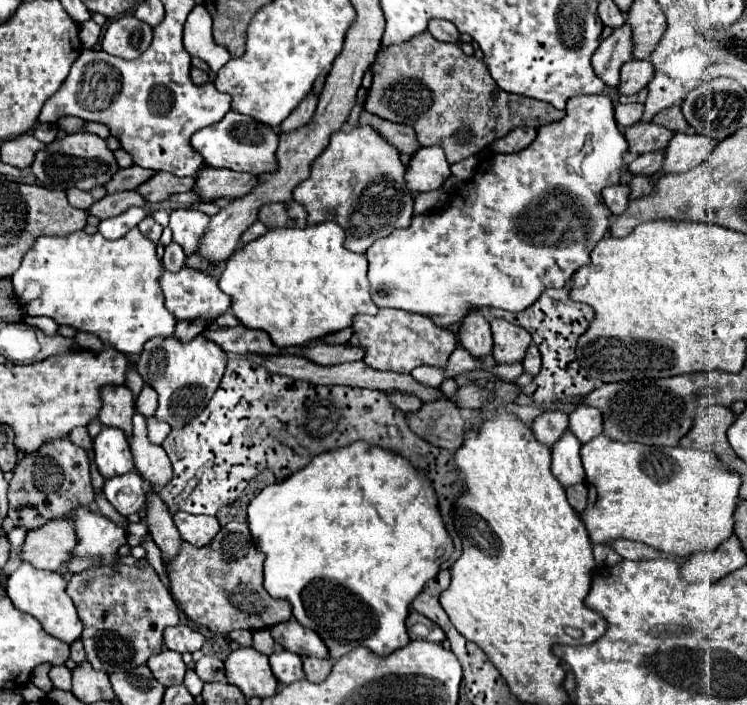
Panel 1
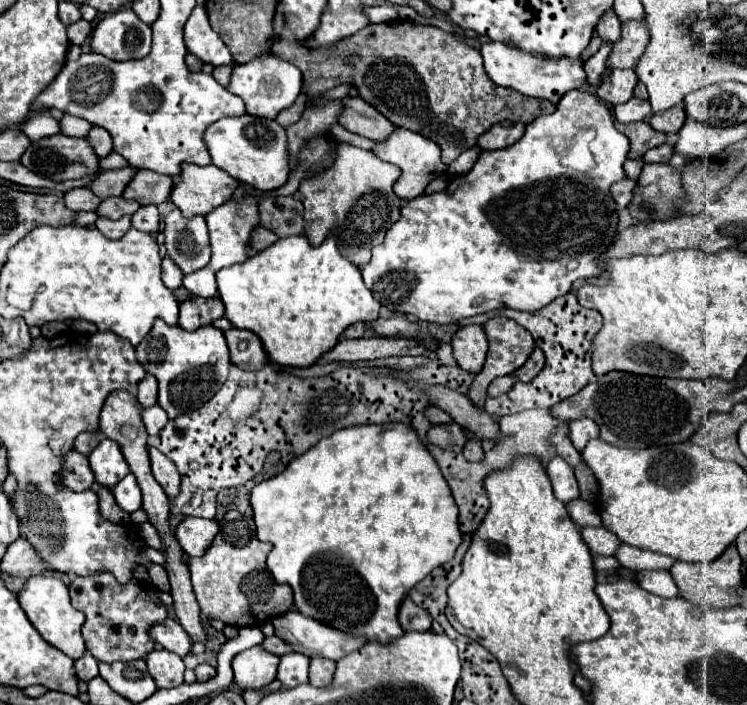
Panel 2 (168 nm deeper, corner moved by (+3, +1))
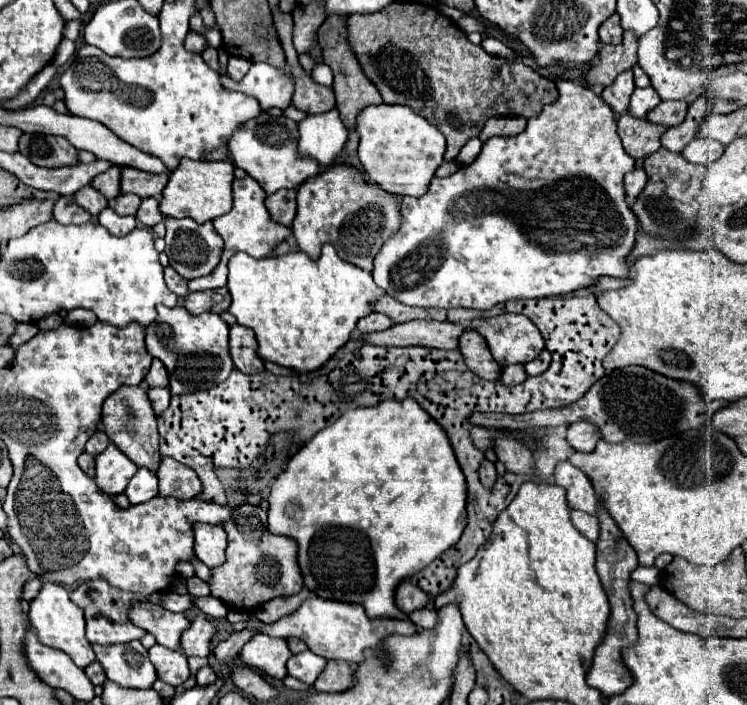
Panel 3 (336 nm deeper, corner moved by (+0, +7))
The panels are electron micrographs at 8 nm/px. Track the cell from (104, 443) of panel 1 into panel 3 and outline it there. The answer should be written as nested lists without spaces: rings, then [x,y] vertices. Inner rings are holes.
[[[110,444],[102,454],[96,456],[96,484],[108,496],[118,496],[126,490],[130,478],[136,474],[138,466],[122,454],[114,444]]]

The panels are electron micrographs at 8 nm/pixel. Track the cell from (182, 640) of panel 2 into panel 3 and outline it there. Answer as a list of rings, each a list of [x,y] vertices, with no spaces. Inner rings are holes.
[[[146,600],[134,602],[128,618],[134,626],[150,632],[158,644],[170,650],[180,650],[180,636],[190,626],[190,620],[184,614],[174,614],[160,604]]]

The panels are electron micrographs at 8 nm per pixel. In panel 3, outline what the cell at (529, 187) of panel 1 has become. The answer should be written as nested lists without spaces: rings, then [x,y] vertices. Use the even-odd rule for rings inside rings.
[[[560,80],[558,84],[560,96],[556,102],[544,106],[542,114],[528,120],[528,126],[518,136],[494,136],[484,146],[480,156],[460,168],[458,172],[446,176],[446,178],[432,178],[430,190],[420,196],[402,196],[400,200],[400,214],[402,224],[400,230],[382,246],[380,254],[374,258],[374,282],[392,298],[400,300],[408,306],[422,306],[422,308],[476,308],[476,310],[490,310],[496,304],[518,300],[518,298],[544,298],[544,296],[558,296],[558,294],[570,294],[580,288],[590,288],[598,282],[600,276],[612,276],[612,278],[628,278],[628,254],[634,248],[636,234],[638,234],[638,218],[626,204],[626,190],[624,190],[624,174],[634,170],[634,158],[626,154],[622,148],[622,140],[616,132],[616,120],[610,106],[596,96],[590,88],[584,88],[580,84],[574,84],[572,80]]]

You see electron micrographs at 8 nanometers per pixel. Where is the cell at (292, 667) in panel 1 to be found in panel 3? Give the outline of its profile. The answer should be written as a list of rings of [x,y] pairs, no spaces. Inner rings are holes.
[[[306,650],[302,654],[294,654],[290,660],[288,660],[288,676],[292,678],[298,678],[306,684],[314,684],[316,678],[322,674],[322,670],[326,668],[326,658]]]

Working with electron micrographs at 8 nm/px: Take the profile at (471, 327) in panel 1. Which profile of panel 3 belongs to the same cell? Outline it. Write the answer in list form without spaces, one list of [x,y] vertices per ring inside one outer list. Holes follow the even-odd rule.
[[[468,330],[460,338],[460,352],[464,356],[466,366],[484,380],[498,380],[502,366],[492,358],[486,340],[476,332]]]

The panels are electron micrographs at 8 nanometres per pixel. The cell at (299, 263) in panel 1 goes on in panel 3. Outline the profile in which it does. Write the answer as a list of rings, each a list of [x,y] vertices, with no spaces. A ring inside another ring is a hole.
[[[332,244],[322,248],[318,260],[310,260],[304,252],[290,252],[286,256],[270,256],[256,260],[244,252],[238,252],[228,262],[228,290],[232,294],[232,304],[228,312],[238,324],[252,328],[258,342],[258,356],[270,360],[298,374],[314,372],[322,368],[340,346],[350,340],[356,322],[372,312],[372,304],[384,294],[372,280],[372,274],[346,264],[338,258]]]

